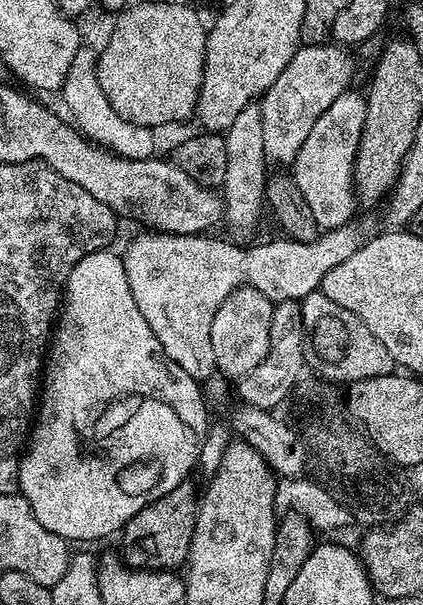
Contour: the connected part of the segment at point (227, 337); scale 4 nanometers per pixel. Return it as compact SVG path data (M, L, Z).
M254 287L235 289L227 301L219 305L215 321L211 321L211 349L215 349L217 371L226 380L241 379L267 357L267 349L271 345L271 313L274 306L270 299L263 297L263 293Z

